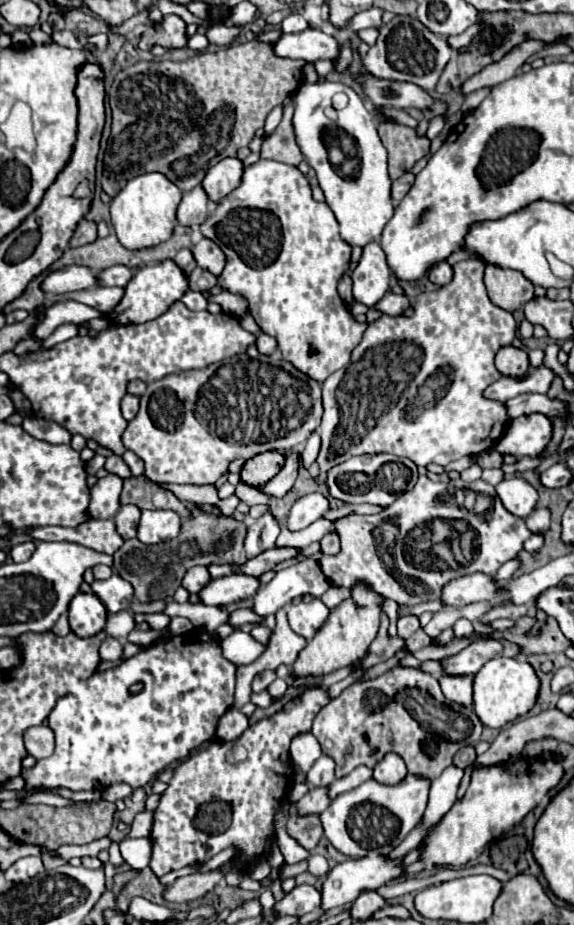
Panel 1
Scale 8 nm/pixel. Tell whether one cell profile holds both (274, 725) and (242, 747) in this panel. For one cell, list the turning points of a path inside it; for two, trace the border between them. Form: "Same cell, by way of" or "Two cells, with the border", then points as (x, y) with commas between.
Same cell, by way of (238, 746)

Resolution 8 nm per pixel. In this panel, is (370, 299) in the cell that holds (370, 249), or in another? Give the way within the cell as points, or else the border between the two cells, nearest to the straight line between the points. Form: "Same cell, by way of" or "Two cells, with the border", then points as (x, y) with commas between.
Same cell, by way of (374, 291)

